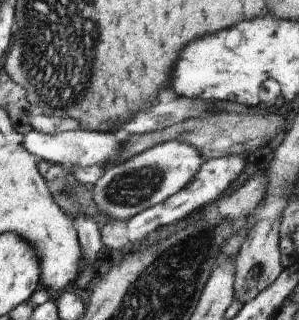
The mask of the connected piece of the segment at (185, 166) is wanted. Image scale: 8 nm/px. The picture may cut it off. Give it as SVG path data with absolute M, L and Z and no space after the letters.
M171 140L115 163L94 184L93 199L102 214L113 220L128 220L140 211L163 203L182 190L205 163L202 153L190 143Z

